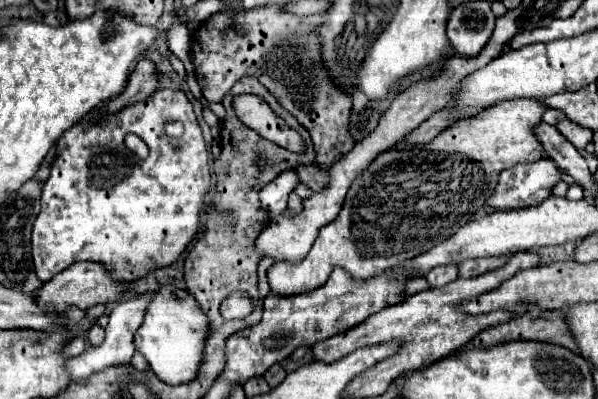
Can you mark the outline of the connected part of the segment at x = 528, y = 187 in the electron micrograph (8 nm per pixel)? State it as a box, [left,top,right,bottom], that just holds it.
[485,158,559,210]

